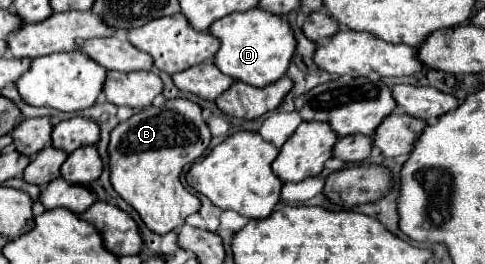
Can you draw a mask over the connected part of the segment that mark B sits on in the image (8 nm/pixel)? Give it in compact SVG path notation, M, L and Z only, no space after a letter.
M172 99L166 101L164 107L146 107L142 111L136 111L128 121L118 123L112 133L110 133L110 143L108 143L108 165L110 165L110 183L114 191L128 203L132 205L140 219L146 223L146 227L152 233L164 235L170 233L178 227L184 225L186 217L196 213L200 209L200 201L194 193L184 189L180 183L180 173L186 163L196 161L202 157L210 143L210 131L206 121L202 119L202 109L188 101L188 99Z

